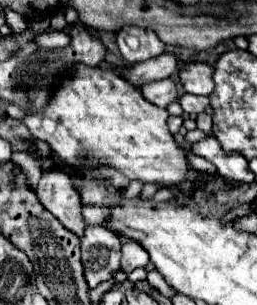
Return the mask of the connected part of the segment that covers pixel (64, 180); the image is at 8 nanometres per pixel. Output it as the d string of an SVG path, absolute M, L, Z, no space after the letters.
M51 169L43 173L39 183L35 185L35 193L67 229L71 229L75 235L83 235L85 221L81 215L81 197L75 189L69 173L63 169Z

